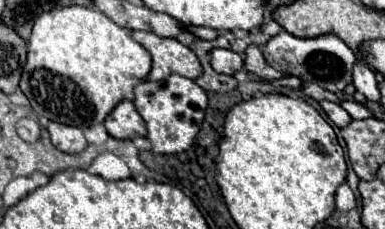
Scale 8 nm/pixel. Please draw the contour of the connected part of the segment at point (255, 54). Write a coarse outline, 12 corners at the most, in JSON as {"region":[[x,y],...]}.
{"region":[[257,45],[245,51],[245,69],[267,81],[283,77]]}

